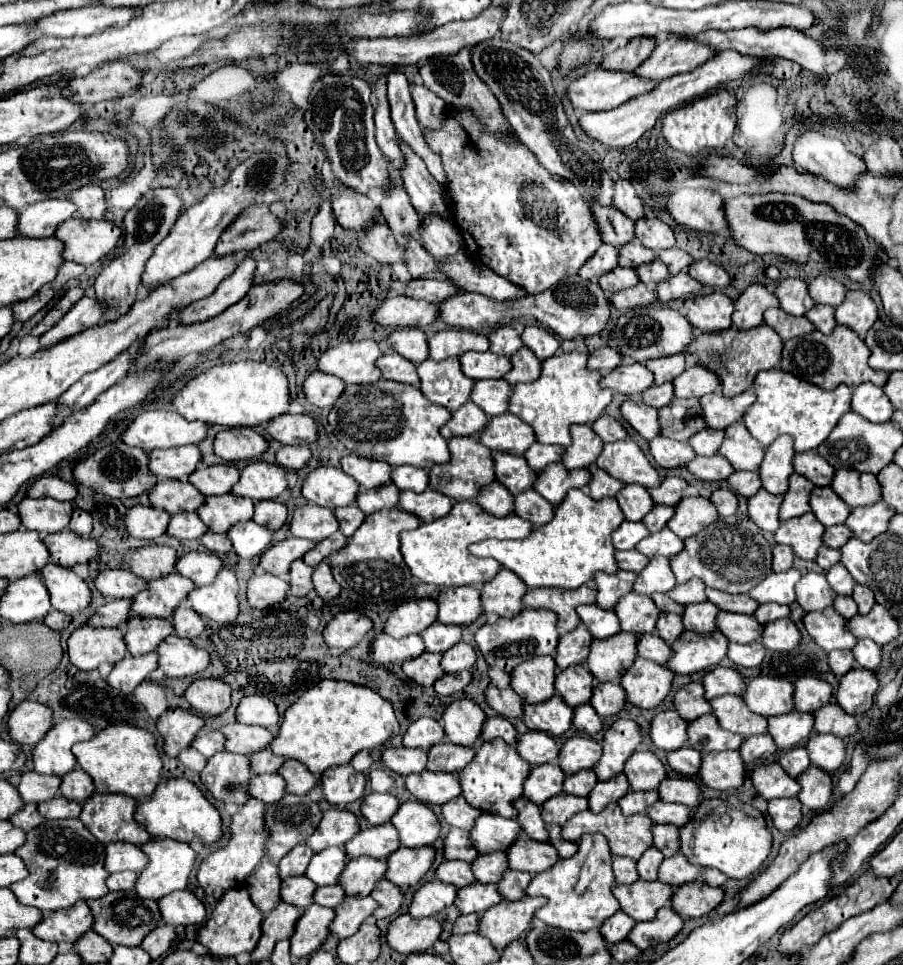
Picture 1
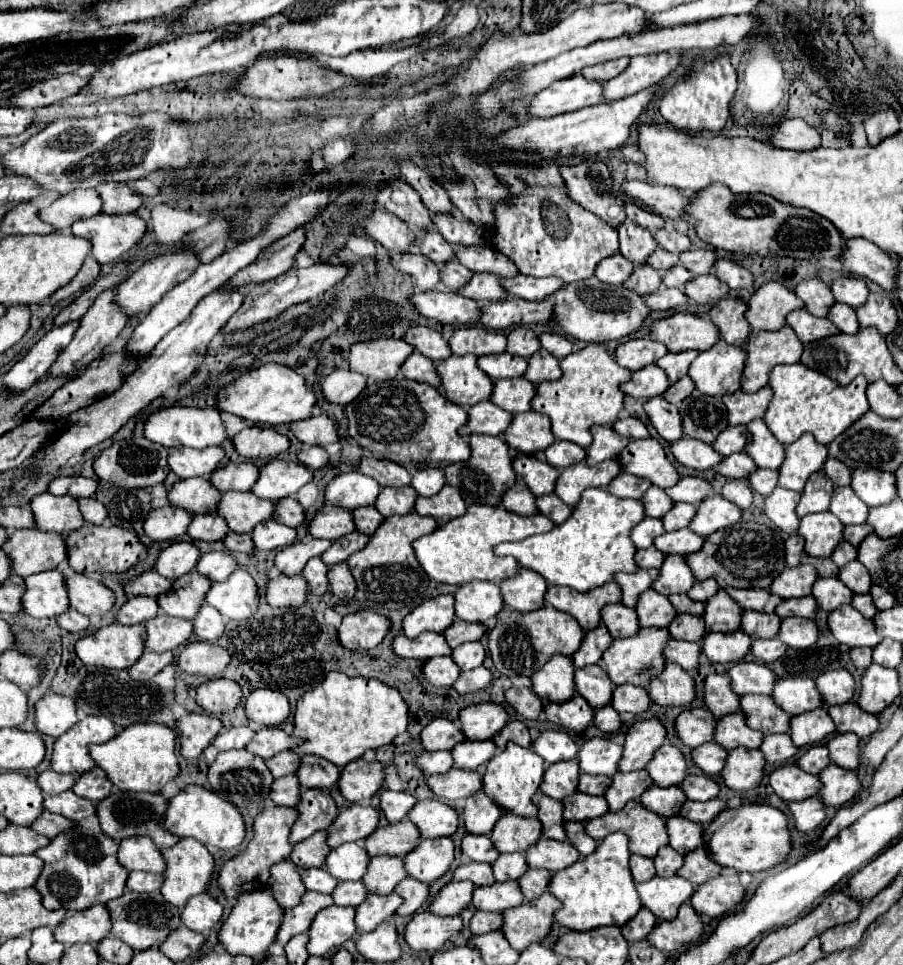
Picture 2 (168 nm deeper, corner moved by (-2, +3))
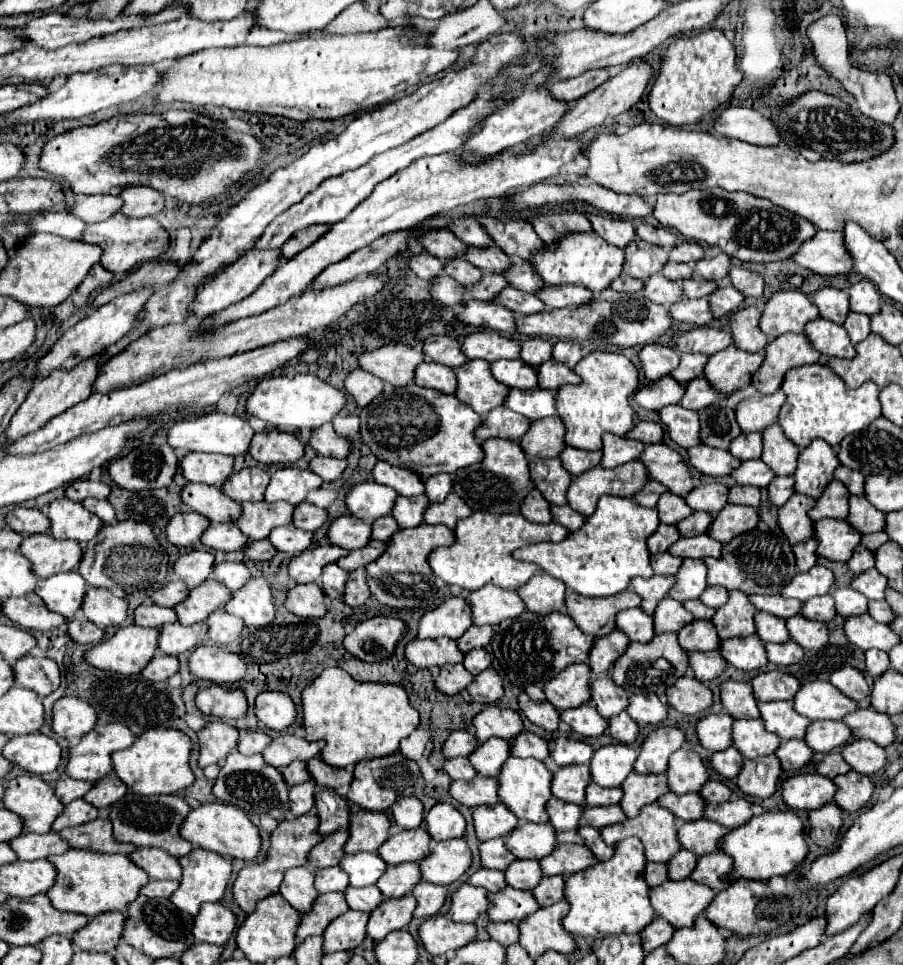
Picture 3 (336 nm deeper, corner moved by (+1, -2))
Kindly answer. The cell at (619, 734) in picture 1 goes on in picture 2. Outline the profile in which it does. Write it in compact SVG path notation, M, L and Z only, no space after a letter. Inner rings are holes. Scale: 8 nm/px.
M656 718L634 722L624 734L624 754L618 772L642 770L654 752L666 742L666 730Z

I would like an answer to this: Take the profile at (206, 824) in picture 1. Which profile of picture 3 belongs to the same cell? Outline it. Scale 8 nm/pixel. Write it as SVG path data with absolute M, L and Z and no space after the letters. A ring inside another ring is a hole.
M203 803L193 809L181 827L181 837L187 839L193 847L201 847L207 851L221 853L231 859L255 859L261 851L261 835L259 829L251 823L251 819L239 811L239 807L223 805L223 803Z

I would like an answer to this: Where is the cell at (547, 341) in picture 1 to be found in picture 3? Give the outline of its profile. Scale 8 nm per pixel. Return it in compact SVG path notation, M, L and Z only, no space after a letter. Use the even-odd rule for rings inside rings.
M557 341L553 345L553 357L573 369L583 359L583 347L575 341Z

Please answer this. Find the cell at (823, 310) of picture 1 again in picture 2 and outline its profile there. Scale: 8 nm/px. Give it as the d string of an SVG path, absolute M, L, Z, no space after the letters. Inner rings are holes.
M836 302L830 308L830 314L826 318L830 322L834 322L838 326L838 330L844 332L844 334L856 334L858 328L860 328L858 320L856 320L856 314L854 314L854 308L846 306L846 304L840 304L840 302Z

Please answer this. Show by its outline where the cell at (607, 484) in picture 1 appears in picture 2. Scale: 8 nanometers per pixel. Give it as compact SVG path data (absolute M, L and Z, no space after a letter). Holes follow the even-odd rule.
M622 472L622 474L618 474L618 478L614 482L610 482L610 486L606 490L616 494L618 498L636 498L636 500L640 500L644 490L650 488L650 486L652 484L648 480L632 476L628 472Z

